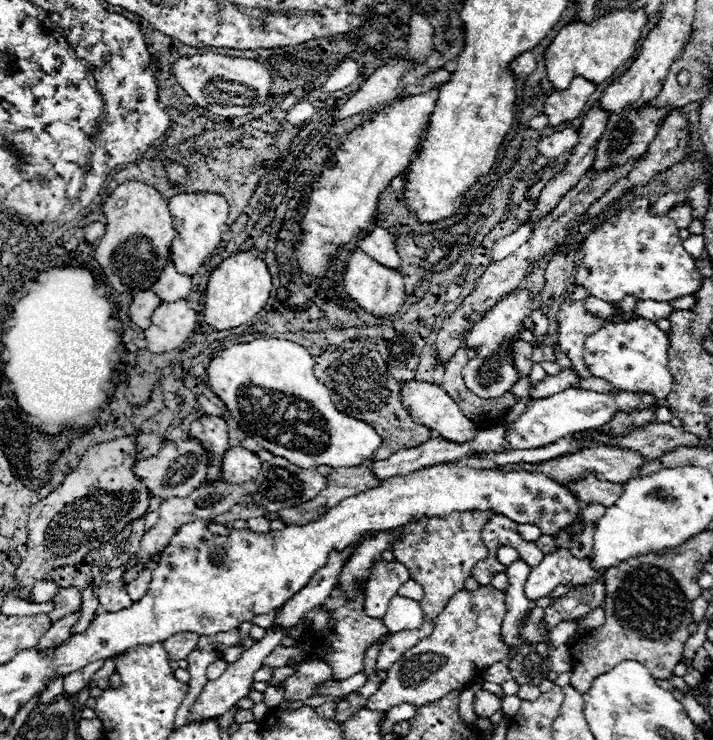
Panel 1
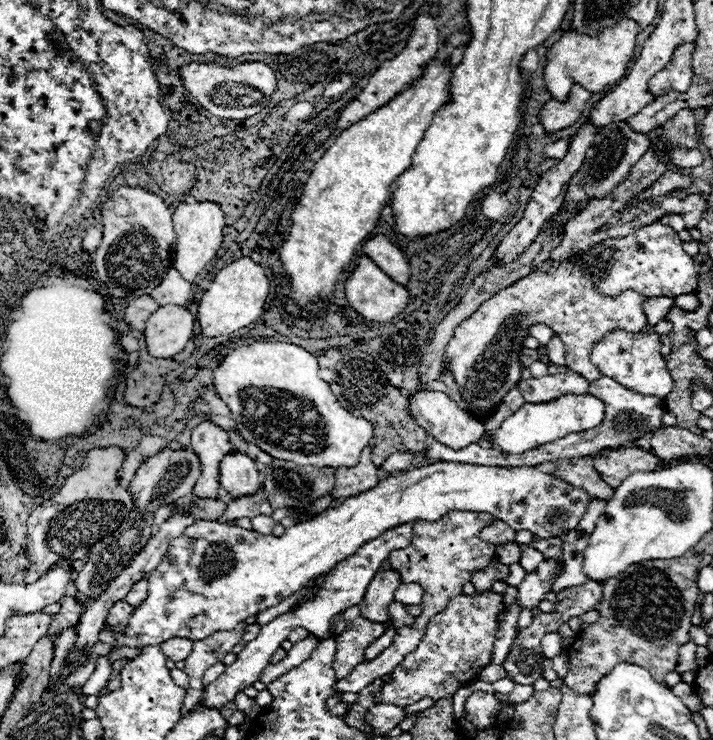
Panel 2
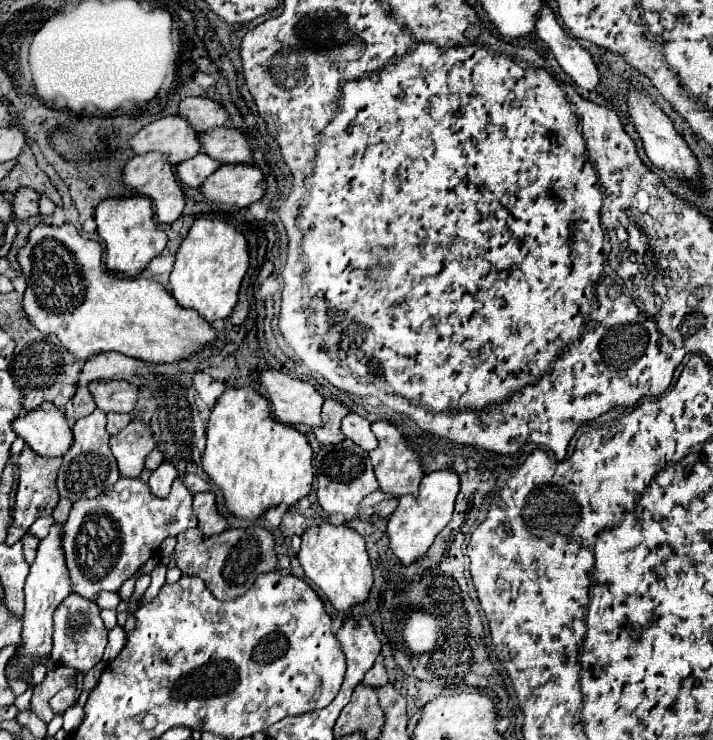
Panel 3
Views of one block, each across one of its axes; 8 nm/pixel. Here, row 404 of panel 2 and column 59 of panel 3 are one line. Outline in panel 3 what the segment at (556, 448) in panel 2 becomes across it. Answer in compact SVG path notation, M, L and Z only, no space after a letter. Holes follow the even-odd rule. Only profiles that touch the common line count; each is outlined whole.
M70 594L68 600L64 600L60 608L56 608L54 612L54 646L50 658L54 664L64 664L86 674L94 664L102 660L102 652L106 648L106 636L108 630L100 620L100 610L96 608L96 604L84 600L82 596Z

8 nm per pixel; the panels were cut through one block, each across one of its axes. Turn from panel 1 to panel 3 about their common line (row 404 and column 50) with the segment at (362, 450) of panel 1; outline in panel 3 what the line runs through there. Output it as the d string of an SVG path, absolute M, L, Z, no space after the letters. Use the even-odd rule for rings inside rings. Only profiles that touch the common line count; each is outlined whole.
M38 224L30 232L30 240L18 252L18 262L26 276L26 292L22 300L24 314L32 324L44 332L54 334L62 346L76 358L86 362L100 352L120 352L146 362L168 364L186 360L200 348L216 344L218 332L198 316L196 310L182 308L168 290L152 278L114 278L102 268L102 246L90 238L84 238L74 224L60 228Z

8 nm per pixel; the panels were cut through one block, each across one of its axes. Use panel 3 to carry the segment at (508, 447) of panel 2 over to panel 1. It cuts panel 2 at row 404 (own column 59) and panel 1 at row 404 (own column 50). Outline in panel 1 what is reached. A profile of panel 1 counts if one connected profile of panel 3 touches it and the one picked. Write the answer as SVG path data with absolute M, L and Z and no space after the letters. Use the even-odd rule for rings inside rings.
M564 390L564 394L560 392L550 398L530 402L526 406L526 410L510 426L506 426L506 438L508 438L508 444L512 446L512 450L542 448L568 434L584 432L584 430L598 428L598 426L610 422L618 408L622 408L622 410L648 408L652 402L656 402L656 398L652 394L634 394L634 392L626 392L626 390L620 390L614 396L596 394L592 390Z

